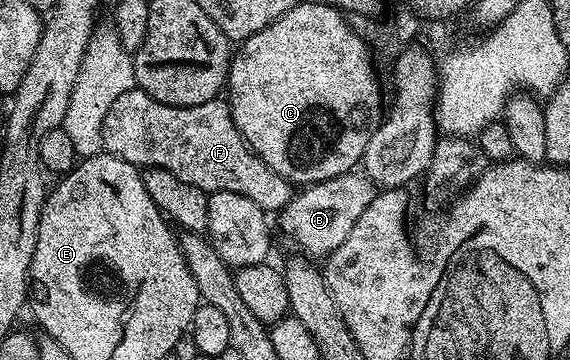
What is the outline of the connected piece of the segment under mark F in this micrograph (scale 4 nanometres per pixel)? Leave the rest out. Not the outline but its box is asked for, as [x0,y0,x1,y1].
[103,89,293,212]

